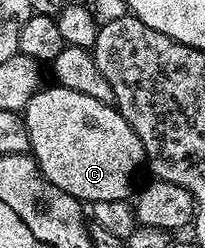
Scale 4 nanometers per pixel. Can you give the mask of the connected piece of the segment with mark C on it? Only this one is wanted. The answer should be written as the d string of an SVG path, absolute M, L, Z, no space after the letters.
M59 85L41 86L39 91L30 97L30 101L23 109L24 124L30 137L30 154L40 167L40 172L50 182L58 185L75 199L91 205L98 201L118 201L128 199L133 194L132 182L136 179L140 167L145 166L146 156L144 146L134 133L134 129L122 117L111 103L94 101L94 97L86 97L86 93L78 93L74 89L66 89Z

